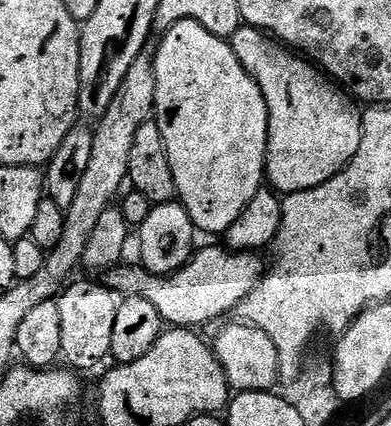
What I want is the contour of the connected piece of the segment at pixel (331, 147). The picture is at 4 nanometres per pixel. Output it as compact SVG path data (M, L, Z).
M242 25L229 40L232 51L257 87L261 87L265 99L269 119L265 177L270 188L286 195L329 183L361 147L363 113L358 109L360 106L318 65L275 40L270 33Z

